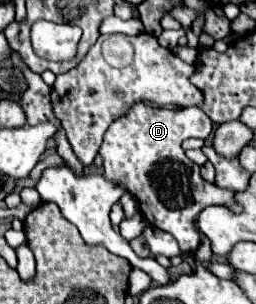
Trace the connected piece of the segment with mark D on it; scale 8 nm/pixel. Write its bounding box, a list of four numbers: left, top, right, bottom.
[100,103,240,253]

